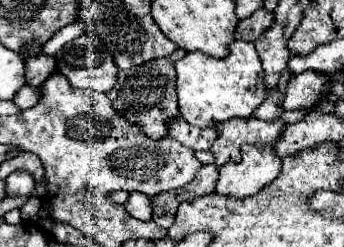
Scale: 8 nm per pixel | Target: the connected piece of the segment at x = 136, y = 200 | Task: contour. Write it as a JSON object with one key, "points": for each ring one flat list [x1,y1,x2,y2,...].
{"points":[[130,192,128,202,124,204,128,214,132,214,138,220,150,220,152,218,152,204,150,198,142,192]]}

